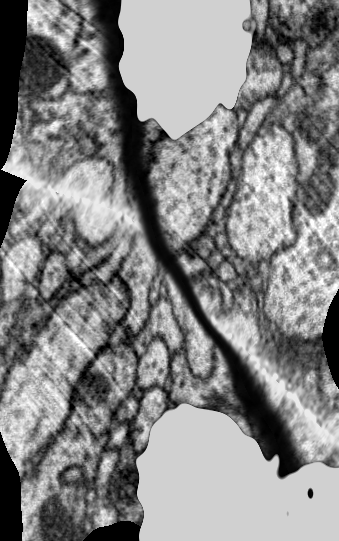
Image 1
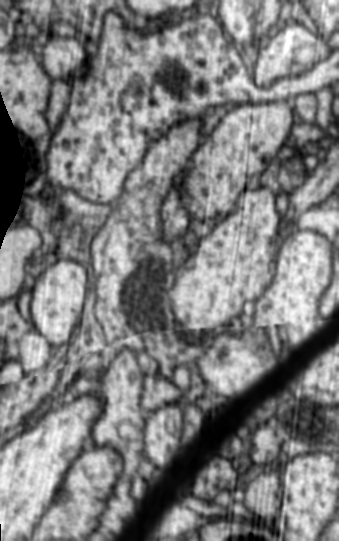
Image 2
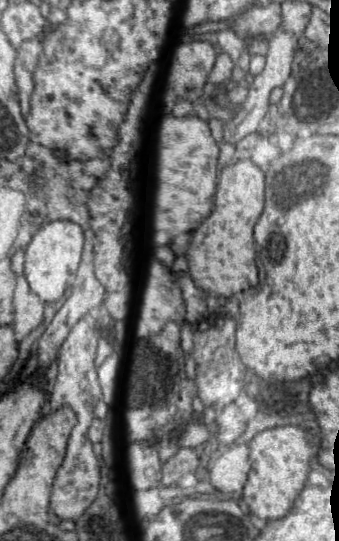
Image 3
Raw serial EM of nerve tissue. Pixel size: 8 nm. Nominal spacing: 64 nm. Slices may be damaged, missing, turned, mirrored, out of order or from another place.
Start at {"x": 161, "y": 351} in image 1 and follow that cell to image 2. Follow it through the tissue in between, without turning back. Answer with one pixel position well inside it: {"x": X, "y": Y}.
{"x": 161, "y": 436}

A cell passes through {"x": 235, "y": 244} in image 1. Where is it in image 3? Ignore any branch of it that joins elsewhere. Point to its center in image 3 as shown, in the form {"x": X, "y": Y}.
{"x": 225, "y": 261}

